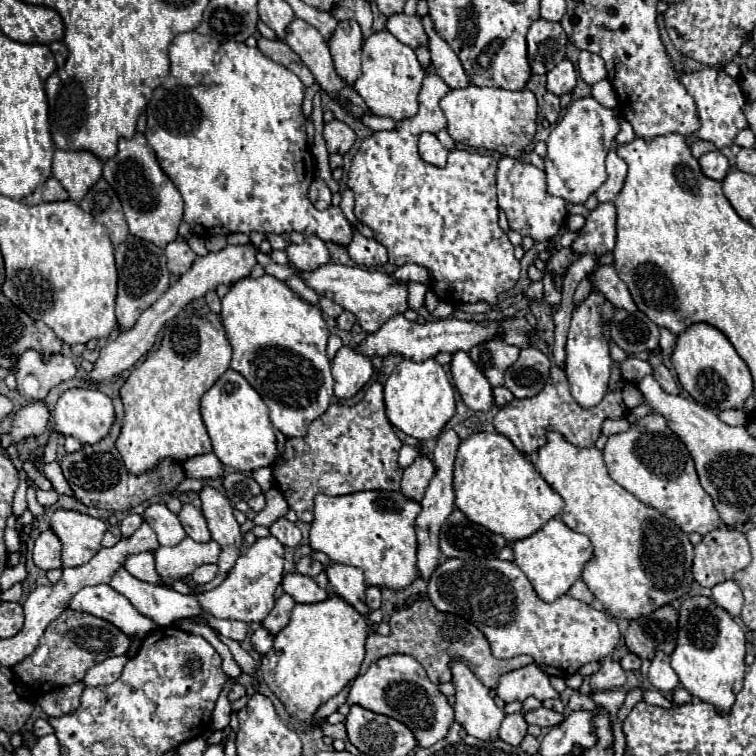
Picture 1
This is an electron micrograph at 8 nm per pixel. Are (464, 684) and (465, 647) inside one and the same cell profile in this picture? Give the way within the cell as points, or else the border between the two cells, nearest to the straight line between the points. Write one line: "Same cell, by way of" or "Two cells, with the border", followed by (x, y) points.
Two cells, with the border (450, 682), (452, 674), (449, 664), (453, 660), (460, 660), (475, 673), (475, 676), (487, 688), (491, 689)

